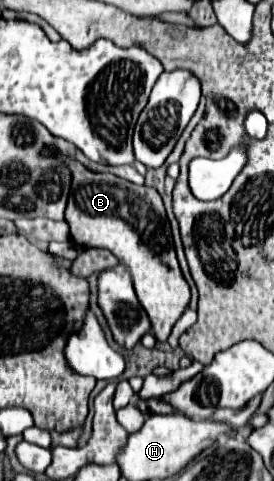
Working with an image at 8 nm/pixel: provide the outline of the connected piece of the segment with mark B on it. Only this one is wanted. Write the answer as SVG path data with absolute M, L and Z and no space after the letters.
M57 154L57 158L61 158L65 162L65 166L69 166L69 170L71 170L71 192L69 192L67 210L65 210L65 220L71 228L71 238L77 244L83 244L87 248L107 248L107 250L111 250L117 256L117 260L123 262L129 268L133 284L135 284L137 298L143 304L145 312L149 314L155 338L165 342L173 324L177 322L177 318L187 308L191 292L189 292L189 286L187 286L187 282L181 274L181 268L179 268L179 262L177 262L177 256L175 256L171 228L169 228L169 220L167 220L167 214L165 214L163 200L161 200L159 192L155 188L149 188L149 186L137 186L137 184L133 184L129 180L123 180L115 174L91 172L83 164L79 164L77 160L63 158L61 154Z

